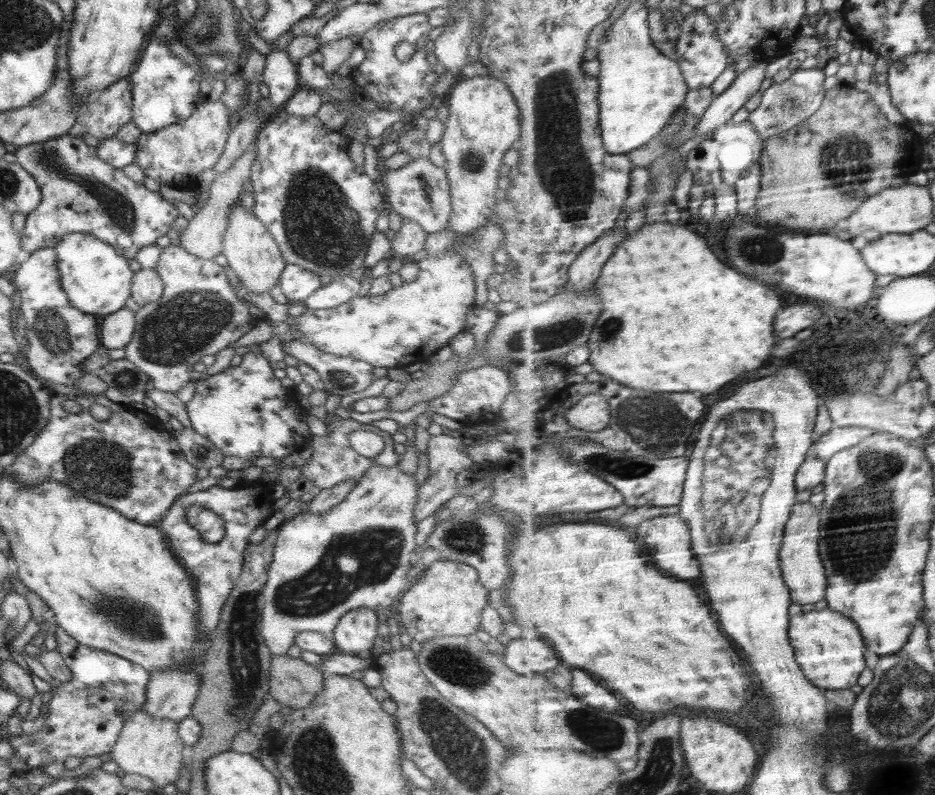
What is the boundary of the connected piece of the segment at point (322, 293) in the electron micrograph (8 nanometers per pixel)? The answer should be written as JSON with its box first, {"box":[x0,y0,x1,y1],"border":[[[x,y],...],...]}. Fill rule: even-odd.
{"box":[303,276,362,309],"border":[[[348,276],[335,278],[327,285],[318,287],[303,305],[313,309],[333,309],[345,302],[350,302],[361,290],[362,280]]]}

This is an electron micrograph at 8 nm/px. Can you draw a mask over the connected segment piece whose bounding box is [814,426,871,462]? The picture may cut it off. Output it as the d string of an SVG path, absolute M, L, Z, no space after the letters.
M860 426L834 429L815 442L816 450L814 453L816 453L817 458L829 462L842 450L859 445L870 433L871 431Z

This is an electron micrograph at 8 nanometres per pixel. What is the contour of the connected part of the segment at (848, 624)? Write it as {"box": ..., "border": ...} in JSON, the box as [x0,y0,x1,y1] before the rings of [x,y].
{"box":[790,610,866,689],"border":[[[815,610],[794,616],[791,621],[790,638],[797,650],[798,662],[806,678],[816,686],[827,689],[847,689],[858,686],[866,665],[866,650],[861,626],[848,615],[832,610]]]}

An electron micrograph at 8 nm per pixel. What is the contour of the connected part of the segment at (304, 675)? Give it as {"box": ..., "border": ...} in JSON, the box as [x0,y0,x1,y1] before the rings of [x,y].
{"box":[269,655,324,710],"border":[[[271,655],[269,672],[269,694],[282,707],[295,710],[308,706],[319,692],[323,691],[324,674],[301,657]]]}

